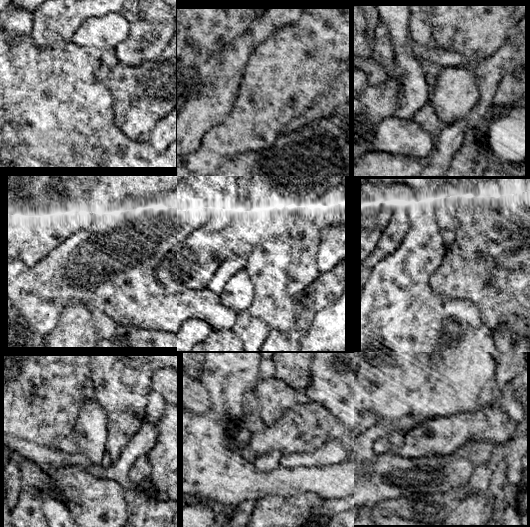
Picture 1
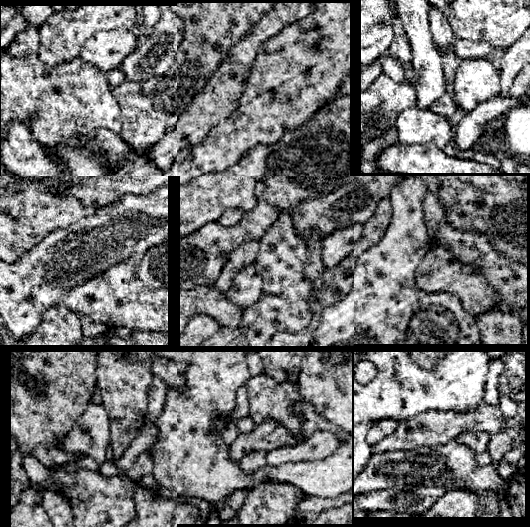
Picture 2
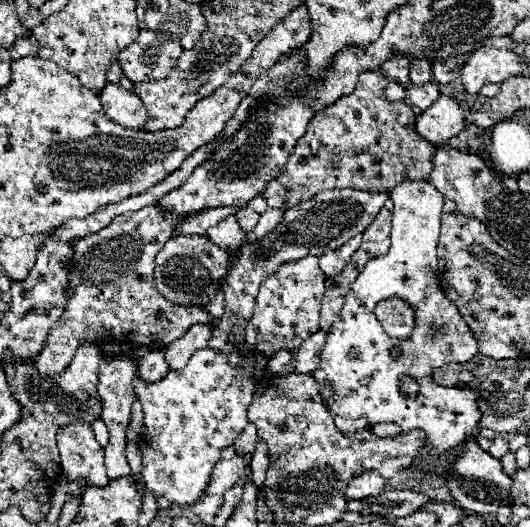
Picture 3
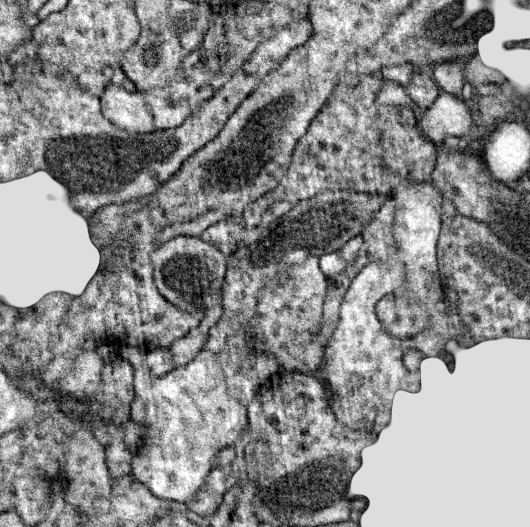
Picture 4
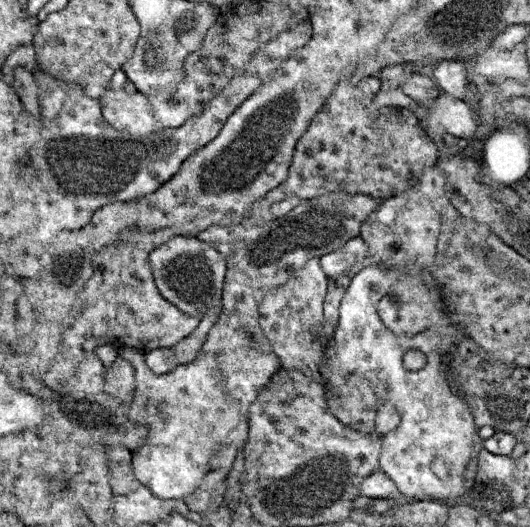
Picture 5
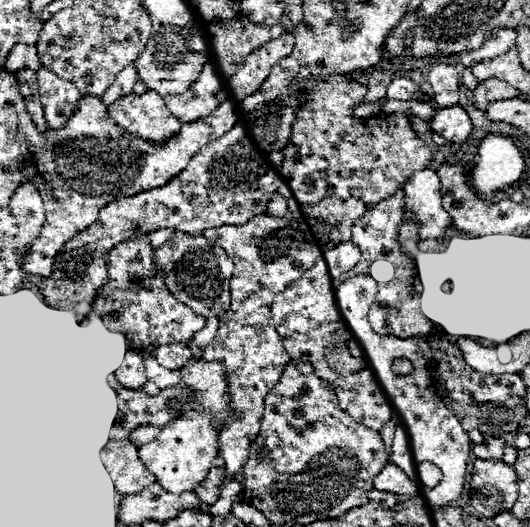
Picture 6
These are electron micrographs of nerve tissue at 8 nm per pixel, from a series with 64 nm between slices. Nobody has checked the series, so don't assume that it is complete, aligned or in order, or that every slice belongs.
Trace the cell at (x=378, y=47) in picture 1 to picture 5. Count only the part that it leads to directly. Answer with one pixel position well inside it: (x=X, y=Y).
(x=394, y=77)

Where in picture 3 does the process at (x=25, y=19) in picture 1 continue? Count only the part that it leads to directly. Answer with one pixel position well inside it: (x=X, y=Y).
(x=24, y=47)

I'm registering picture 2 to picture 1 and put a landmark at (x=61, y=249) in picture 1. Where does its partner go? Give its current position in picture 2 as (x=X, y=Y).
(x=40, y=247)

